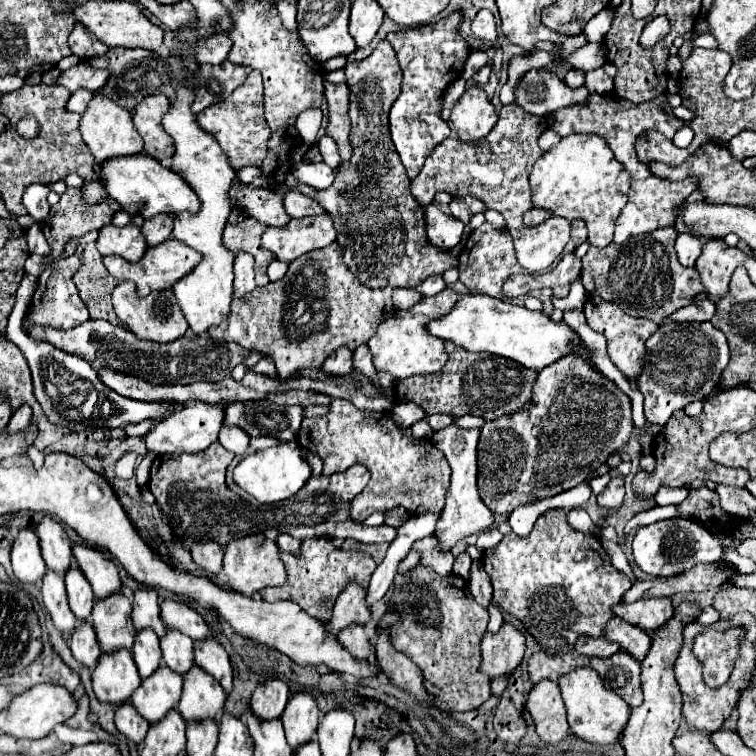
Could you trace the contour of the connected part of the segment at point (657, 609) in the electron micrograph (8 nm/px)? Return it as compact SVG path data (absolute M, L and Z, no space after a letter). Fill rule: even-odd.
M661 597L661 599L639 599L631 605L617 603L613 613L623 621L643 629L645 633L653 633L673 617L675 609L671 605L671 599Z

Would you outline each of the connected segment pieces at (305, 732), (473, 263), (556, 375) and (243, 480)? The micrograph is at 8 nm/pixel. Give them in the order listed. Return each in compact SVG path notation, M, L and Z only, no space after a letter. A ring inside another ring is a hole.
M295 693L287 703L287 711L283 711L283 727L285 737L291 749L299 749L301 745L309 743L319 725L319 709L309 693Z
M485 223L485 227L475 229L469 237L467 243L467 251L469 255L469 273L459 273L459 281L471 291L471 293L483 293L495 299L505 299L501 287L503 283L515 275L521 273L521 267L513 255L513 243L511 243L511 235L507 229L495 229L489 223Z
M569 353L539 371L531 403L527 403L523 411L517 411L507 419L485 421L481 427L477 445L477 457L481 461L481 499L495 515L509 515L521 505L573 489L629 441L631 429L629 397L587 359Z
M295 441L281 443L257 453L247 455L233 471L235 483L251 493L259 503L277 503L293 497L311 477L311 467L301 455L301 447Z

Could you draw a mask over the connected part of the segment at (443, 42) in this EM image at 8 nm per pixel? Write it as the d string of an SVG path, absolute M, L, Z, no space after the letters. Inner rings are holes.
M455 9L445 19L439 19L435 23L387 35L387 41L395 49L403 71L401 95L389 111L389 129L393 145L409 179L413 179L421 171L423 161L437 147L437 143L447 139L451 133L447 121L441 117L441 111L445 89L461 77L463 65L469 57L469 43L459 35L461 23L463 11Z

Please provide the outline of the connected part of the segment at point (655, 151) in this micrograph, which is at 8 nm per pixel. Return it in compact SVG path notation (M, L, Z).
M669 141L667 145L653 145L653 147L643 147L643 149L637 149L637 157L647 163L649 161L663 161L667 163L669 167L679 167L683 161L685 161L685 149L679 149L679 147L673 147Z

